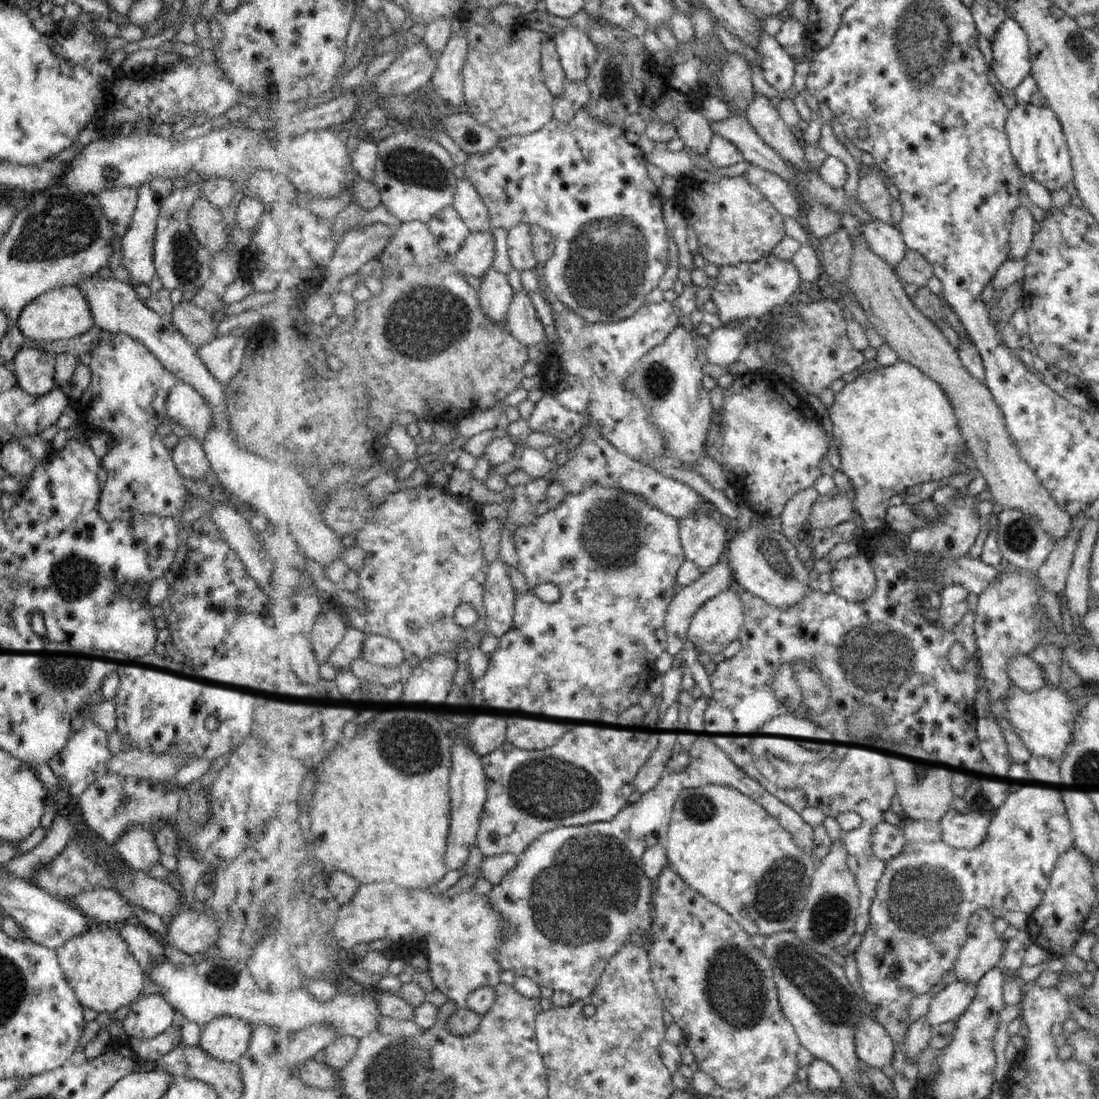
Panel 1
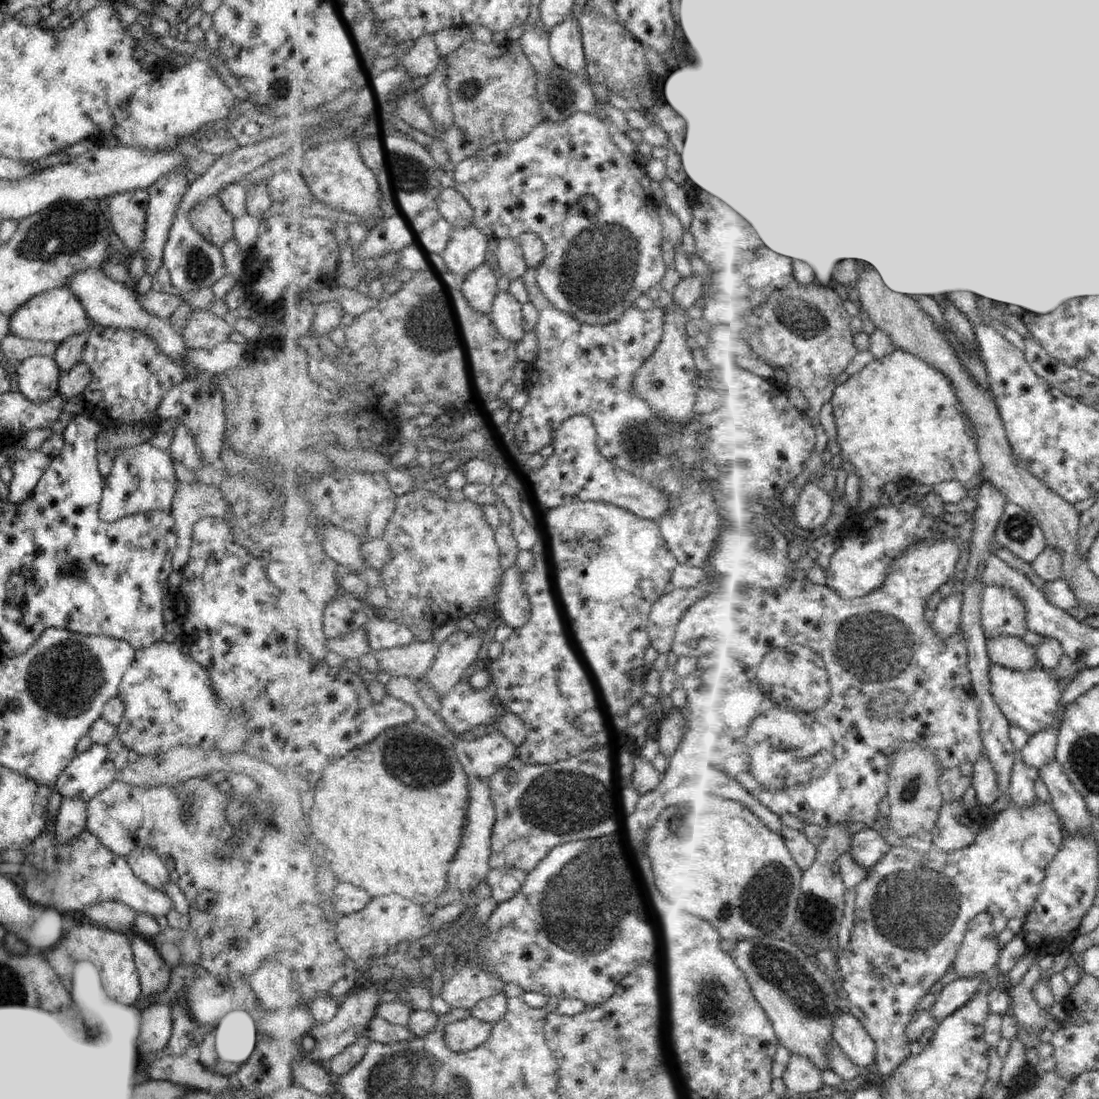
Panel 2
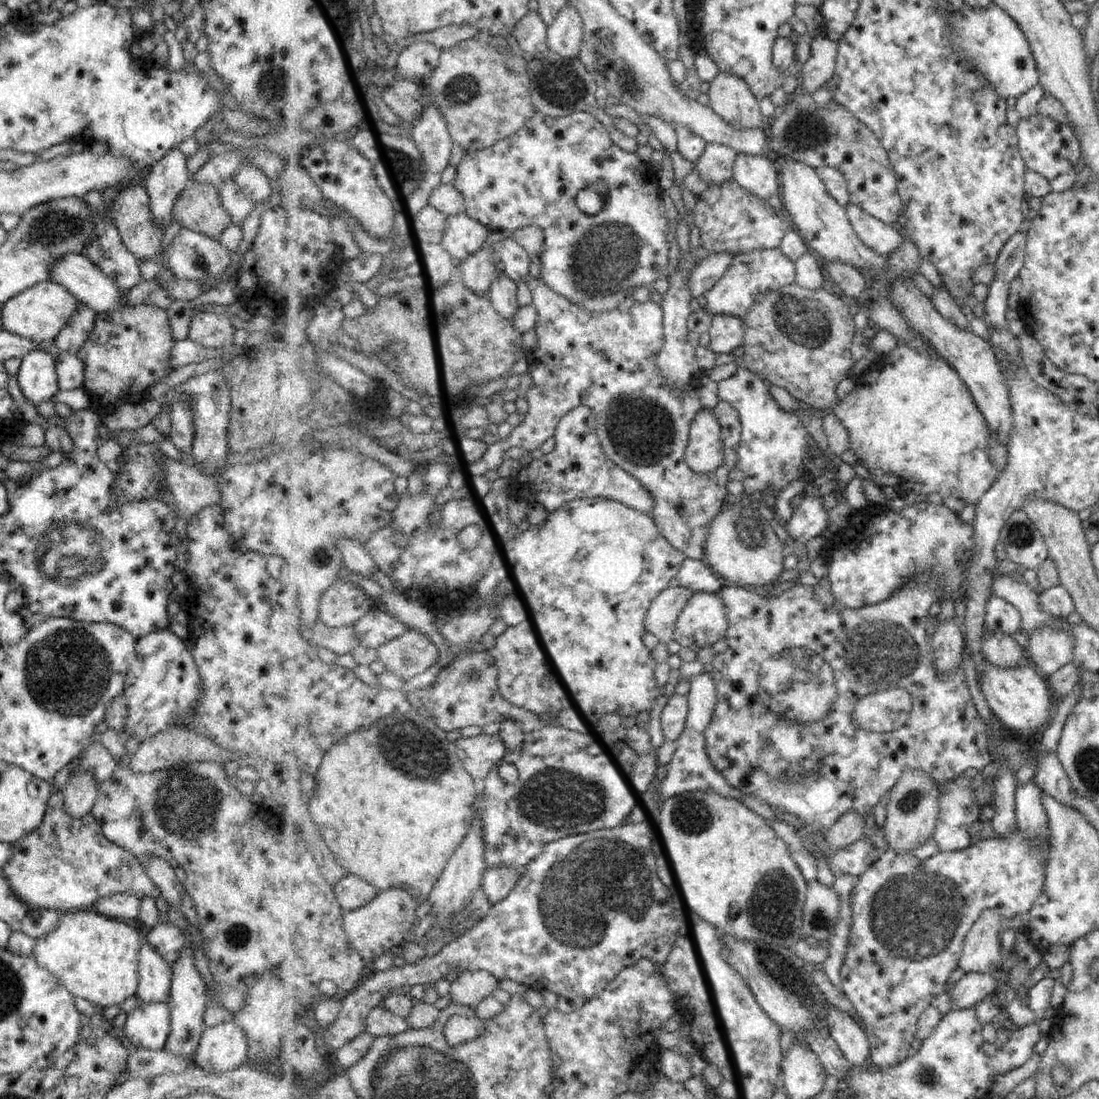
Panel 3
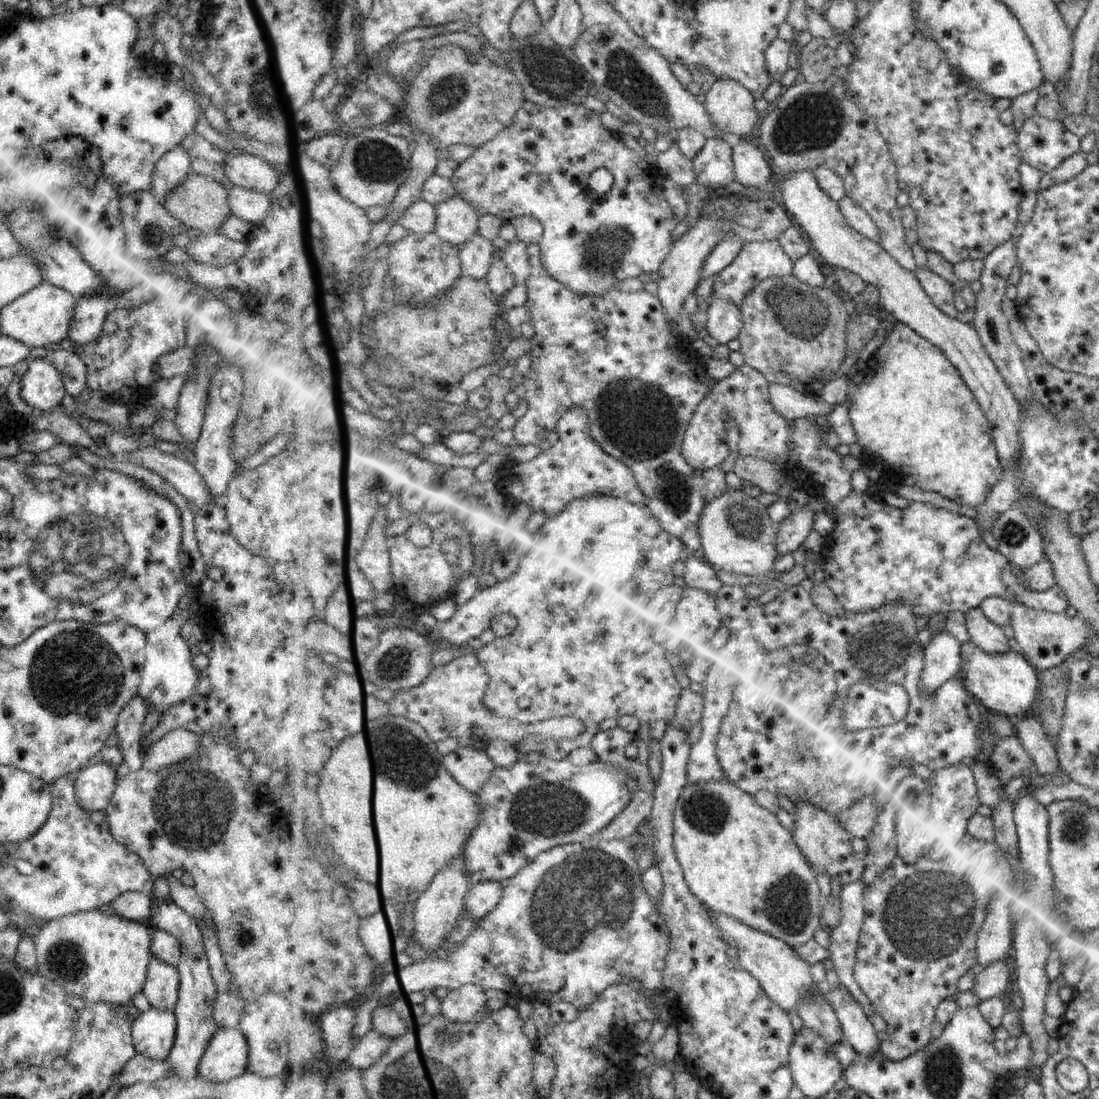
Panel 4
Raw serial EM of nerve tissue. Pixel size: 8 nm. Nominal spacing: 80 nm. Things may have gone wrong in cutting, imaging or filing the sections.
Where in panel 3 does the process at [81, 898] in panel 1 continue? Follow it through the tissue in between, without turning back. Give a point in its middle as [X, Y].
[124, 906]

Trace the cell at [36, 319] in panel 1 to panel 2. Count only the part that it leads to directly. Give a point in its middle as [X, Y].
[54, 314]

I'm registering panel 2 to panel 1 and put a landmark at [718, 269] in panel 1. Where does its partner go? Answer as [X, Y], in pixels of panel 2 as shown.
[713, 274]

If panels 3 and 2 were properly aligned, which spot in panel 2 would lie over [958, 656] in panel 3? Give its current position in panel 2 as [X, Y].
[956, 651]

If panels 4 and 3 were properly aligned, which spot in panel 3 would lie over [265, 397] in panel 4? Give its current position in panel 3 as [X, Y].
[254, 394]

